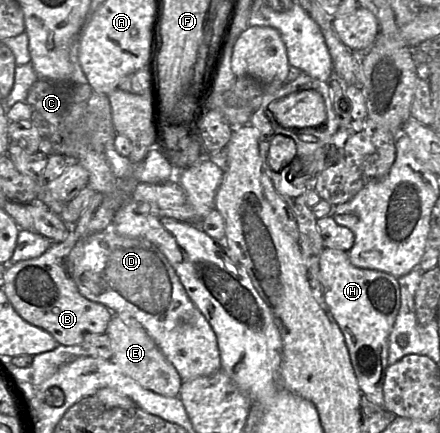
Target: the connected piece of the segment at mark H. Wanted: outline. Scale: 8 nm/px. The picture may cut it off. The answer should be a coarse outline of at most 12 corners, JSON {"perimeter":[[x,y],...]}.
{"perimeter":[[325,248],[324,302],[360,391],[383,407],[398,279]]}

